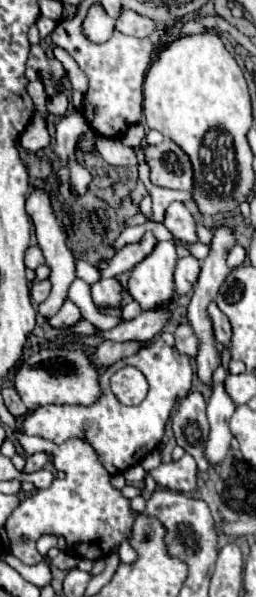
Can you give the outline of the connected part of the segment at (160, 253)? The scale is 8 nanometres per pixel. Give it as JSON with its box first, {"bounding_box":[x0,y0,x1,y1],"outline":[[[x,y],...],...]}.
{"bounding_box":[128,241,178,311],"outline":[[[160,241],[156,249],[132,269],[128,293],[142,305],[144,311],[164,307],[174,299],[176,261],[178,255],[172,241]]]}

